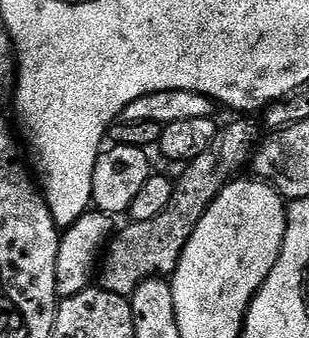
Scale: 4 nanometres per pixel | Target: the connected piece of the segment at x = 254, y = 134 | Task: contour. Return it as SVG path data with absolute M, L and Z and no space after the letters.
M232 117L232 120L225 127L223 124L217 130L214 141L210 141L210 146L199 157L194 157L194 161L190 161L181 170L184 172L181 173L180 179L177 178L175 180L174 197L170 197L170 205L166 205L166 209L162 209L162 213L158 213L158 217L153 217L150 221L129 222L127 224L128 227L122 228L121 226L111 236L110 242L103 248L102 258L98 263L99 286L110 293L118 293L125 297L131 297L134 289L138 289L138 285L142 285L142 281L170 277L174 274L178 261L182 257L182 249L186 249L186 245L190 241L190 237L194 233L198 221L202 221L206 209L210 209L210 205L218 197L218 193L222 193L222 189L227 187L233 179L241 174L240 169L249 164L250 156L261 142L261 124L257 120L256 124L252 119L255 118Z

